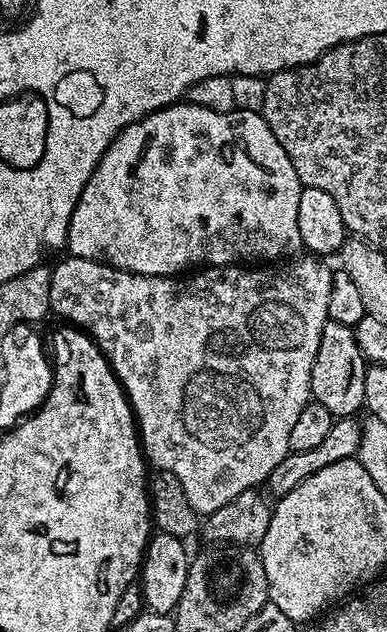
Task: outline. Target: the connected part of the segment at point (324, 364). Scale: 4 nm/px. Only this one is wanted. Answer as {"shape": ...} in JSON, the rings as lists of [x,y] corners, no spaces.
{"shape":[[[328,320],[321,330],[321,342],[317,346],[317,358],[311,371],[311,394],[314,403],[325,406],[336,418],[351,418],[358,408],[364,407],[365,374],[369,364],[357,346],[354,328],[341,326],[341,322]]]}

